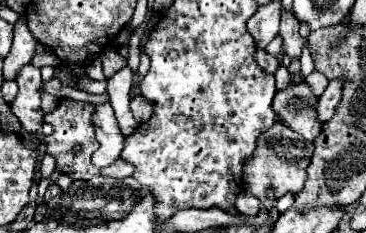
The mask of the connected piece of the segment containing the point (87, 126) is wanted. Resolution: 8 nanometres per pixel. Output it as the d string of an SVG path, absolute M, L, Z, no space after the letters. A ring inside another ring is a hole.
M60 100L58 108L50 114L44 116L44 122L54 126L54 134L46 136L46 152L56 156L56 170L68 174L73 181L76 180L91 180L92 176L96 174L104 174L104 176L112 176L112 178L126 178L132 176L134 166L130 166L128 162L122 162L122 158L118 158L114 162L114 170L100 170L96 166L92 166L90 156L94 150L98 150L98 140L96 140L95 126L92 122L92 115L94 113L94 106L86 106L82 102L74 102L74 100ZM74 148L80 150L74 150Z

